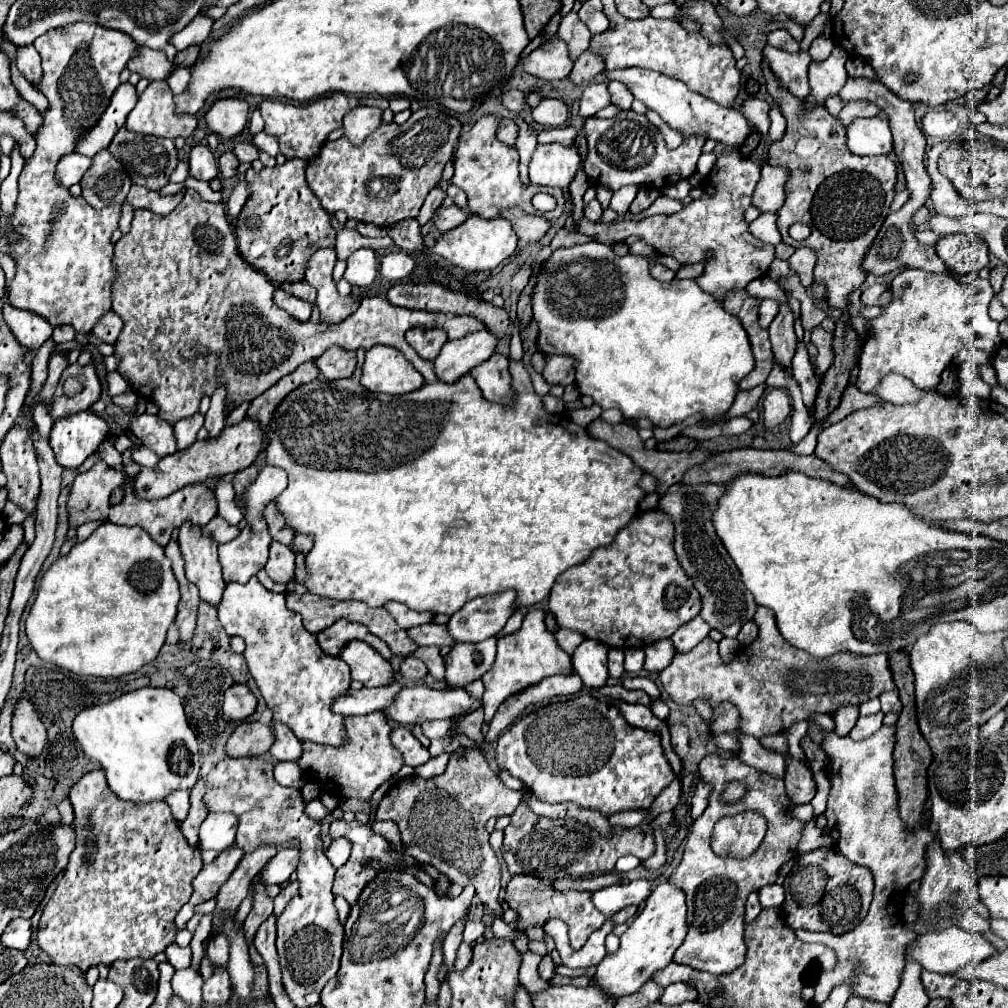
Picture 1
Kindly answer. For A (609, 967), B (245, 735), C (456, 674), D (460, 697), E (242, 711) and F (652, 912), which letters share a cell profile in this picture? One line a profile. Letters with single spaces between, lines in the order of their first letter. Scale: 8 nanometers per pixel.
A F
B
C
D
E

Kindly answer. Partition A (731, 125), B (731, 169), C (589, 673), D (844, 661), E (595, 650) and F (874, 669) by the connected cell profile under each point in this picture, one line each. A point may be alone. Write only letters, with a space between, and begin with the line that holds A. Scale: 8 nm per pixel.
A
B
C E
D F

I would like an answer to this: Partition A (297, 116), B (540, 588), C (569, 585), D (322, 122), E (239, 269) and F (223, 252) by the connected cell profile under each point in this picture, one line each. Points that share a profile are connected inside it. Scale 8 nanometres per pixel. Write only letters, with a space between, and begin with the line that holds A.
A D
B
C
E F

